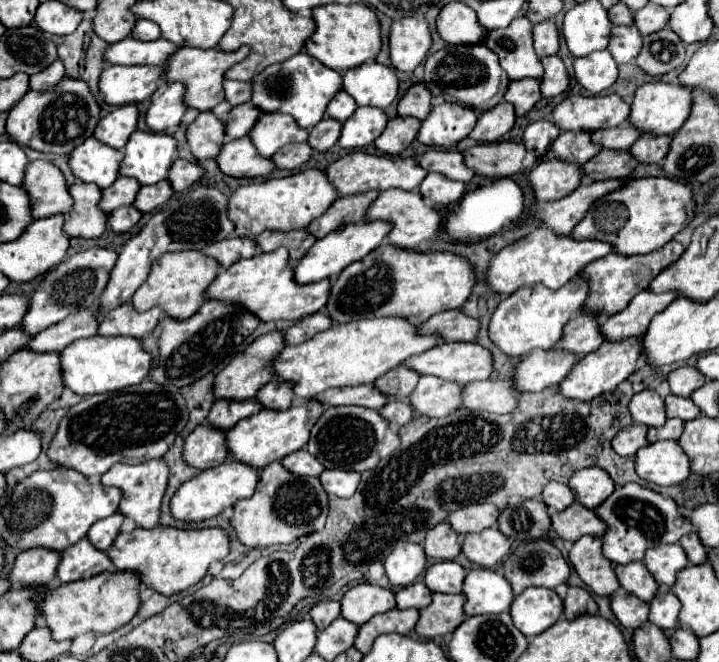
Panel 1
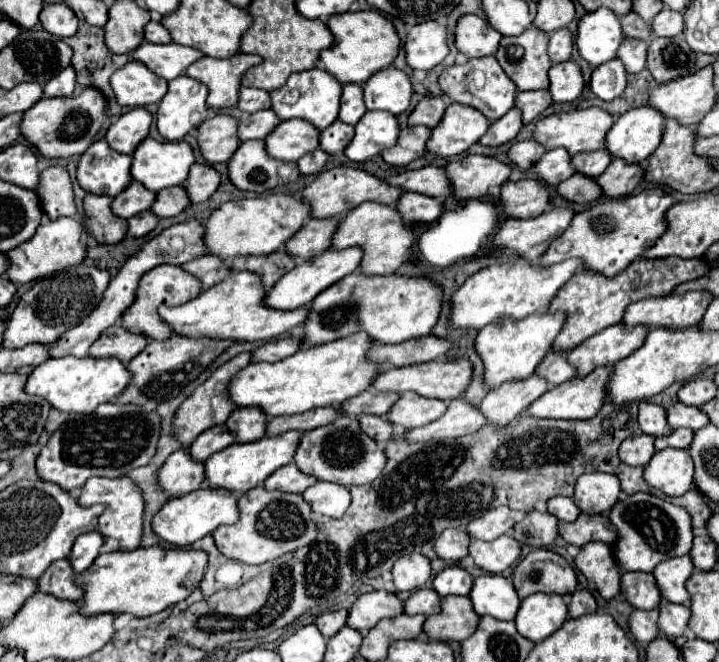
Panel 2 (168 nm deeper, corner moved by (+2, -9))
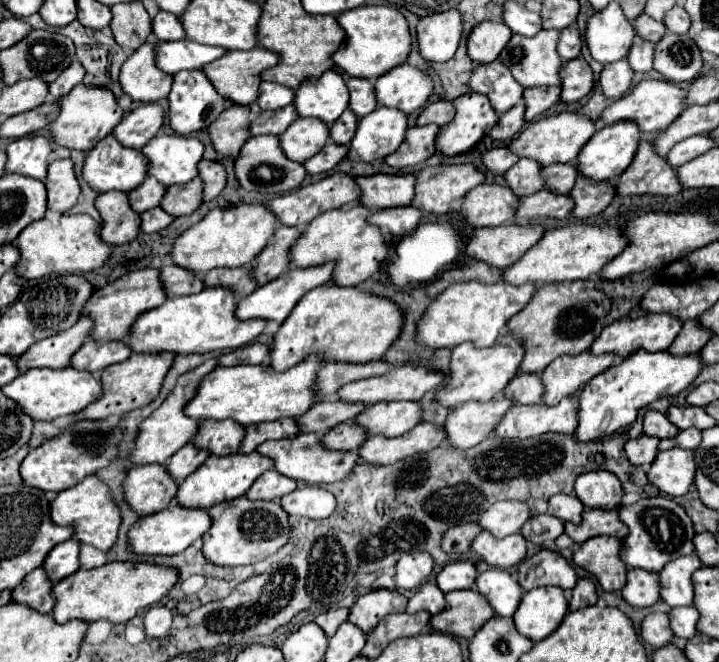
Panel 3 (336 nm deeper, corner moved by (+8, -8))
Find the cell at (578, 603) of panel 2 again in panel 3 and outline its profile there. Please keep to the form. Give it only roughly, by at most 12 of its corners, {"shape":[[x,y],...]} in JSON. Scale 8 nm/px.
{"shape":[[582,578],[572,590],[568,610],[594,606],[596,586]]}

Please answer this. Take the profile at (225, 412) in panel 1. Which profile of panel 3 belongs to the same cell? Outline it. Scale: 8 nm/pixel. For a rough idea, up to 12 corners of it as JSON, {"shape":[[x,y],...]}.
{"shape":[[192,442],[168,460],[168,472],[182,482],[210,454]]}

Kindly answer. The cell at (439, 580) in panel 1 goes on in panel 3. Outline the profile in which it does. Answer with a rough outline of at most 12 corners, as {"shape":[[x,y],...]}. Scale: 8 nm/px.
{"shape":[[450,562],[438,572],[442,592],[474,588],[472,562]]}

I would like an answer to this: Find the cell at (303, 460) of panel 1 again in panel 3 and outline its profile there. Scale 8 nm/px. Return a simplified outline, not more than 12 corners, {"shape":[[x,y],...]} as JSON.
{"shape":[[266,470],[250,486],[250,500],[278,500],[298,488],[292,478]]}

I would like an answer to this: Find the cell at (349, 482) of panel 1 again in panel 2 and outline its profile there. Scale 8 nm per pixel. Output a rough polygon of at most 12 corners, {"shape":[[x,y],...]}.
{"shape":[[314,483],[302,493],[314,513],[340,519],[350,505],[344,485]]}

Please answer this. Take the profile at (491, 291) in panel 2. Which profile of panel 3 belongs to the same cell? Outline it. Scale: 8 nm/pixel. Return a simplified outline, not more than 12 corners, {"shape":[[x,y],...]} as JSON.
{"shape":[[456,282],[428,306],[416,340],[492,346],[534,284]]}

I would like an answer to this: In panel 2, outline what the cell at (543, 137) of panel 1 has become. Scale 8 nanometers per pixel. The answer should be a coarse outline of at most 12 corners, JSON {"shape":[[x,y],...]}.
{"shape":[[534,139],[516,141],[508,159],[520,169],[530,169],[546,149]]}

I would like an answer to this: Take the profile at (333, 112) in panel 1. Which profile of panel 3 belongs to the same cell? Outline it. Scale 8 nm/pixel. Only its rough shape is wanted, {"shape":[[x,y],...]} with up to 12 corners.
{"shape":[[364,78],[346,82],[350,110],[360,118],[378,104]]}

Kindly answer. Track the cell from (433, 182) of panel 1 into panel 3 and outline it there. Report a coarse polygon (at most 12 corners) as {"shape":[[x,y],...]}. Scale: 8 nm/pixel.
{"shape":[[414,206],[382,208],[370,214],[392,238],[414,232],[422,210]]}

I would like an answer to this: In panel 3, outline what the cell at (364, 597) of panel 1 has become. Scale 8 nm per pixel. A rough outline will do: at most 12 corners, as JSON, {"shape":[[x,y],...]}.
{"shape":[[372,590],[348,620],[368,634],[384,616],[406,610],[396,590]]}

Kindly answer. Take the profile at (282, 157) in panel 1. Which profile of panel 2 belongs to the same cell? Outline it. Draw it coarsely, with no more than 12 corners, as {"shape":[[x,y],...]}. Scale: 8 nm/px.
{"shape":[[322,149],[298,161],[300,173],[316,175],[330,155]]}

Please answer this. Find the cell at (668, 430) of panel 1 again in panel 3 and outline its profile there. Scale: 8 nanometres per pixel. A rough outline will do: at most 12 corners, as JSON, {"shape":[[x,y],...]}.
{"shape":[[698,428],[680,430],[678,436],[660,440],[658,448],[674,446],[694,450],[702,440]]}

